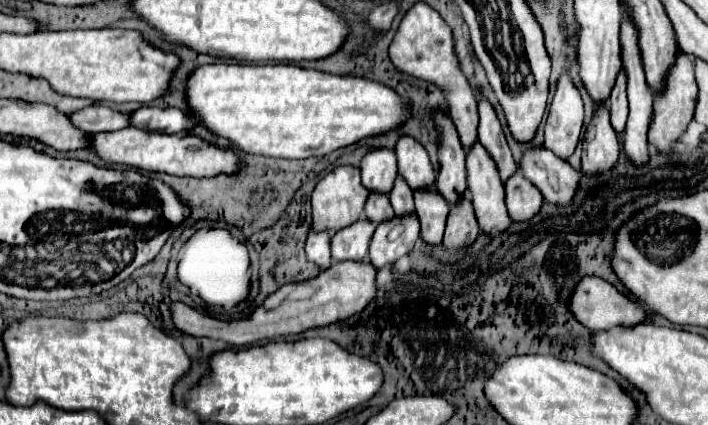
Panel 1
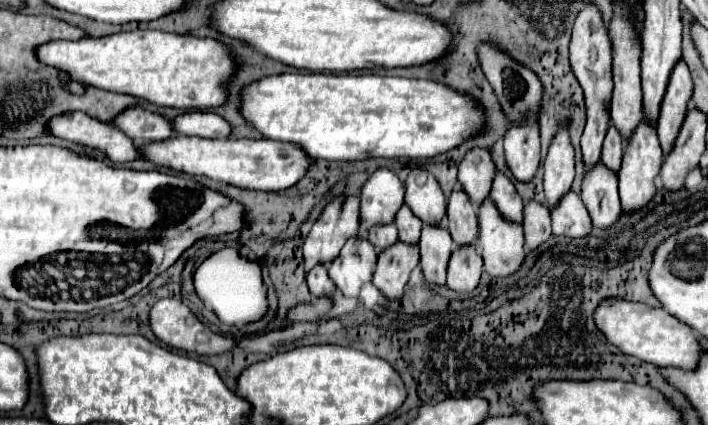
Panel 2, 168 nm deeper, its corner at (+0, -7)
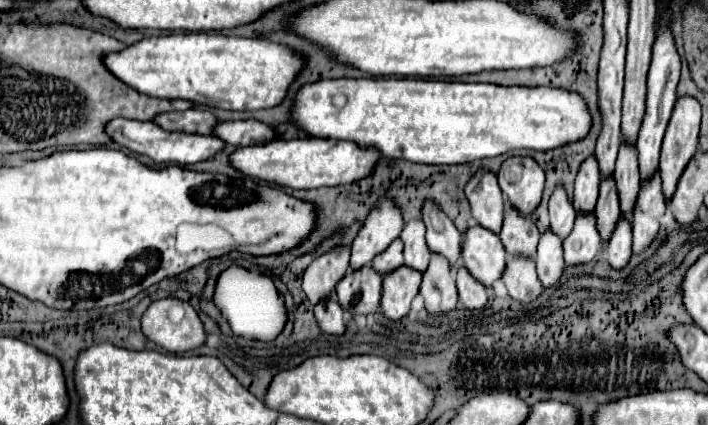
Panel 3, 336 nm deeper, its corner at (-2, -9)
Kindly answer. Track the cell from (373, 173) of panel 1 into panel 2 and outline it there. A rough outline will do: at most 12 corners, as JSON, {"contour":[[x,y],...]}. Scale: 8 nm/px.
{"contour":[[377,168],[361,190],[361,232],[387,224],[403,204],[403,182]]}

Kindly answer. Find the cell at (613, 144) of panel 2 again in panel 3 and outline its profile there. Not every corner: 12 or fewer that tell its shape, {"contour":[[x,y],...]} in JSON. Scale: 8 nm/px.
{"contour":[[615,180],[601,182],[595,206],[603,246],[617,220],[619,200]]}

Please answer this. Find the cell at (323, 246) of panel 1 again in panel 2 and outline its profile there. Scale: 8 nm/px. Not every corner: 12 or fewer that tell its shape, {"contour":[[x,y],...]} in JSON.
{"contour":[[317,264],[307,274],[313,296],[335,294],[335,284],[325,264]]}

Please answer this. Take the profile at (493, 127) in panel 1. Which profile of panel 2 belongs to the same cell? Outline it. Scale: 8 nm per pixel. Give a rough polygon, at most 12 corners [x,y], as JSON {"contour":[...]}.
{"contour":[[495,172],[491,198],[503,216],[521,222],[523,200],[511,178]]}

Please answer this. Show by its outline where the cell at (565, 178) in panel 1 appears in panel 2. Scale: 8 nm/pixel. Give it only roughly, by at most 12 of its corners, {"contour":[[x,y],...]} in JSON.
{"contour":[[567,192],[549,212],[553,234],[591,230],[581,196]]}

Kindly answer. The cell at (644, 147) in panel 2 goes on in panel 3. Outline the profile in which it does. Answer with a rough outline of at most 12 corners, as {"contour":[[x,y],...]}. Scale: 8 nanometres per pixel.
{"contour":[[659,174],[645,182],[633,214],[633,252],[651,246],[665,214]]}

